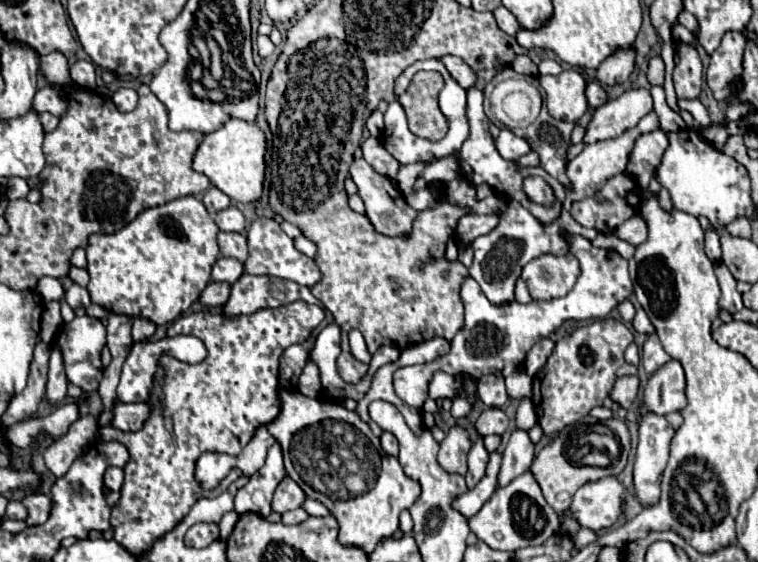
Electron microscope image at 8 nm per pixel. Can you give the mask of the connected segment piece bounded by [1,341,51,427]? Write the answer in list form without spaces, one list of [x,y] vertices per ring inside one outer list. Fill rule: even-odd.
[[[37,343],[35,347],[35,355],[33,355],[33,365],[31,365],[31,373],[29,373],[29,381],[27,387],[15,395],[9,401],[7,411],[1,417],[3,427],[11,427],[13,423],[19,423],[27,417],[31,417],[39,403],[45,397],[45,385],[47,385],[47,361],[49,361],[49,353],[51,347],[47,343]]]

